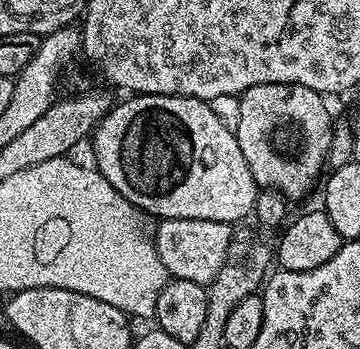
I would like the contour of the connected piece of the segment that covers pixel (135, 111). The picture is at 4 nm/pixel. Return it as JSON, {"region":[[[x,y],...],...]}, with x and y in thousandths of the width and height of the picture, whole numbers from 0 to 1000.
{"region":[[[361,269],[339,295],[317,292],[253,390],[269,490],[406,619],[436,616],[439,630],[561,628],[667,642],[667,628],[703,616],[719,539],[708,507],[697,507],[697,484],[686,484],[686,450],[664,427],[650,367],[639,355],[633,364],[581,307],[589,304],[572,287],[517,272]]]}

